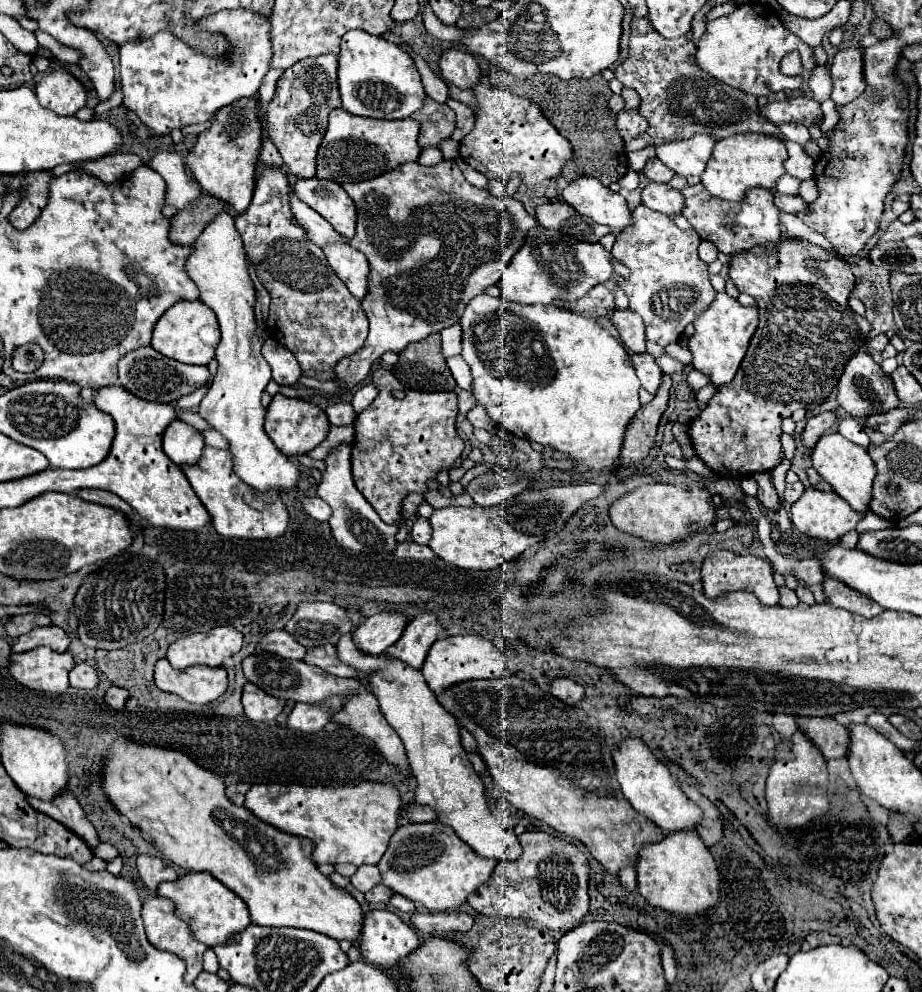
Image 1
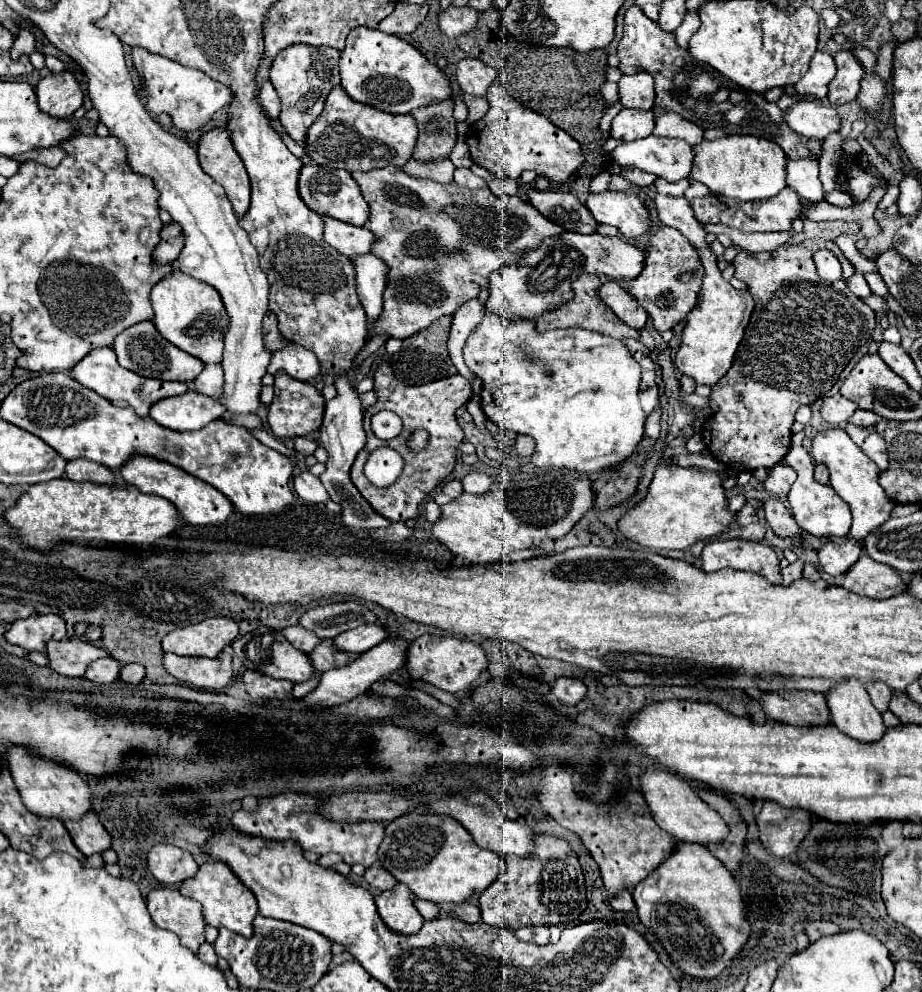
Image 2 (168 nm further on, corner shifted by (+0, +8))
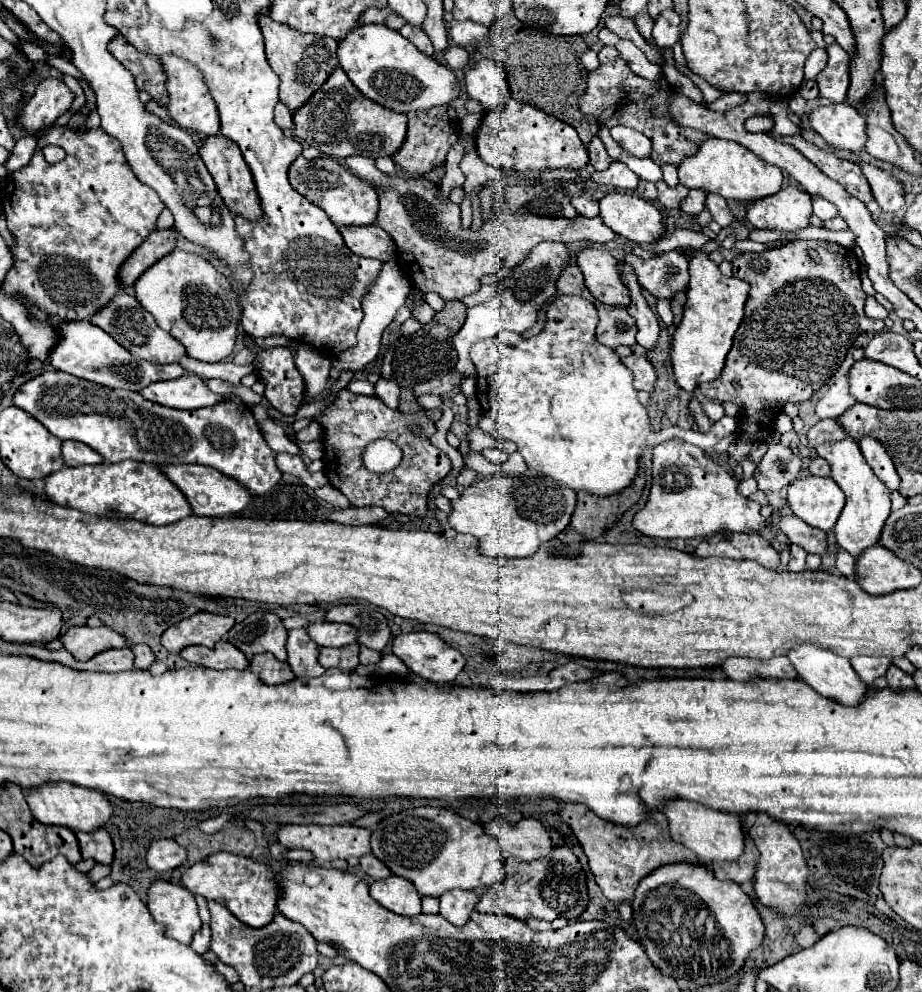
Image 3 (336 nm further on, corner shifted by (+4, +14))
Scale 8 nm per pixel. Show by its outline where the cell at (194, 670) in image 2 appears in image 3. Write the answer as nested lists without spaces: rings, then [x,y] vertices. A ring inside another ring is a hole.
[[[220,640],[216,644],[216,648],[188,646],[180,652],[180,656],[184,660],[188,660],[190,664],[208,666],[214,670],[228,670],[228,668],[246,670],[250,664],[248,658],[244,656],[244,652],[238,652],[238,648],[234,648],[234,644],[230,644],[228,640]]]

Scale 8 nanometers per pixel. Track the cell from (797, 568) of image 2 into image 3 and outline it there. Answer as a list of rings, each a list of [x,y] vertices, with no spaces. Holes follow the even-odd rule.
[[[790,546],[790,562],[788,562],[788,570],[794,570],[794,572],[800,572],[806,568],[806,552],[800,548],[800,546]]]

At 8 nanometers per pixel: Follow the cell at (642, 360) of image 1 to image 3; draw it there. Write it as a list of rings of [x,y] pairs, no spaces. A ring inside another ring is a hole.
[[[632,354],[628,358],[624,358],[622,362],[626,362],[626,368],[632,370],[634,374],[634,388],[636,390],[646,390],[646,392],[652,392],[654,390],[654,384],[656,384],[656,370],[654,366],[648,362],[648,358],[642,354]]]

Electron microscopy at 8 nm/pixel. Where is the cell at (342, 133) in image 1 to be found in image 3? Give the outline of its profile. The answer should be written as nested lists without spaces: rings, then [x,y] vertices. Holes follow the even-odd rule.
[[[340,66],[328,76],[322,88],[318,88],[302,108],[298,108],[298,112],[292,112],[292,116],[294,134],[308,146],[322,150],[326,156],[336,160],[344,160],[354,154],[372,160],[392,156],[398,150],[398,144],[406,138],[406,116],[390,112],[378,102],[362,96]]]

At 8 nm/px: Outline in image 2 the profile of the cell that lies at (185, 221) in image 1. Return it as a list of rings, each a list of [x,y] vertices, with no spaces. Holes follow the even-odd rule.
[[[170,222],[162,228],[160,236],[162,240],[154,250],[154,260],[158,260],[160,264],[172,264],[184,246],[182,226],[178,226],[178,222]]]

